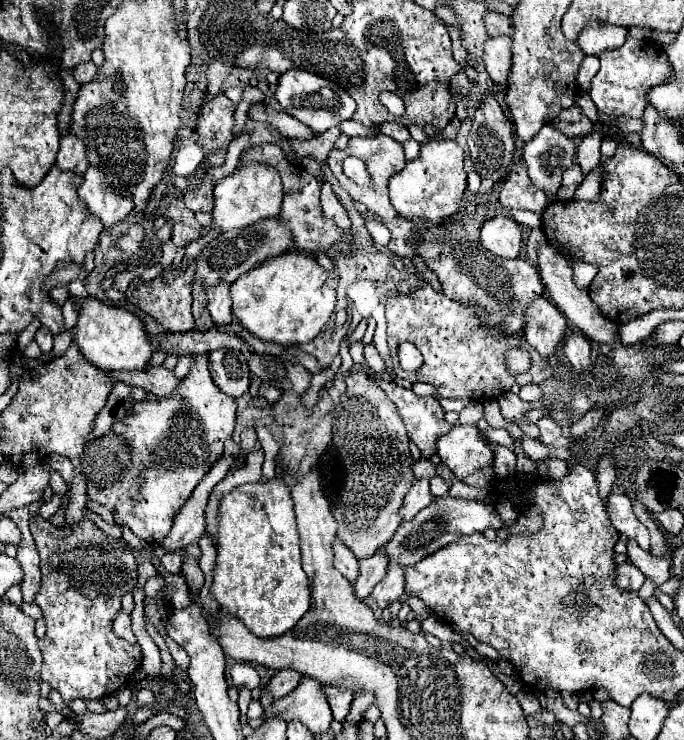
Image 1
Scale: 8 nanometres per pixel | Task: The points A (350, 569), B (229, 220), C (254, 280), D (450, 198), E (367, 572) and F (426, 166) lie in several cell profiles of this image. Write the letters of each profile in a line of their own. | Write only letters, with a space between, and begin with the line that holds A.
A
B
C
D F
E

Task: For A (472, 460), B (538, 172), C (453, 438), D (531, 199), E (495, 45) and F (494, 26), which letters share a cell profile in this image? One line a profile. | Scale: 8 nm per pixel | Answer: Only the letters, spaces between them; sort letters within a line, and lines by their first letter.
A C
B
D
E
F

